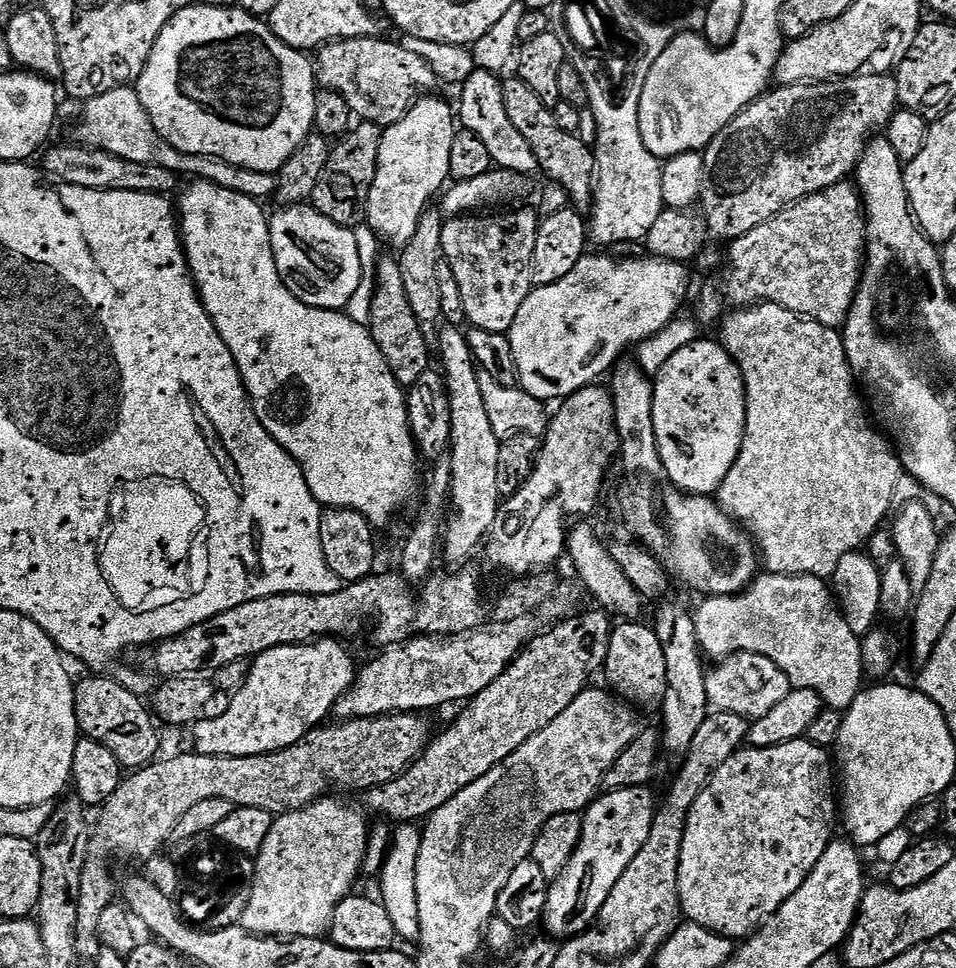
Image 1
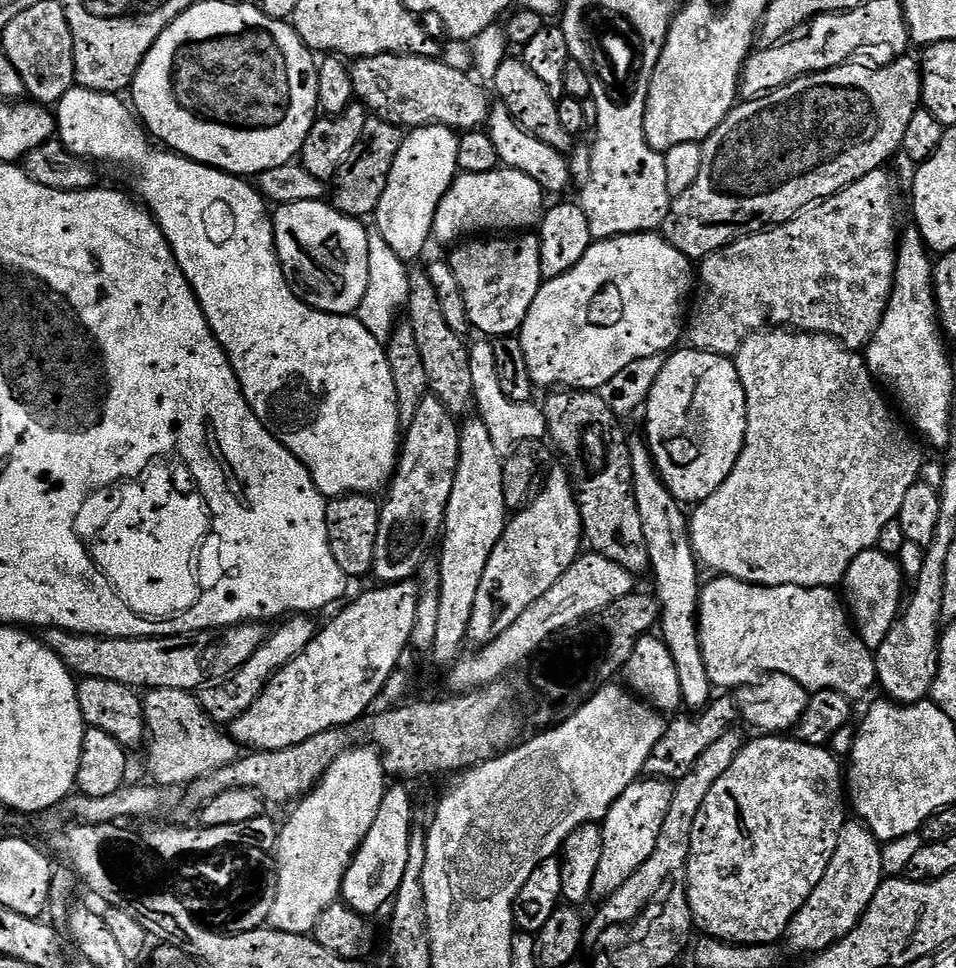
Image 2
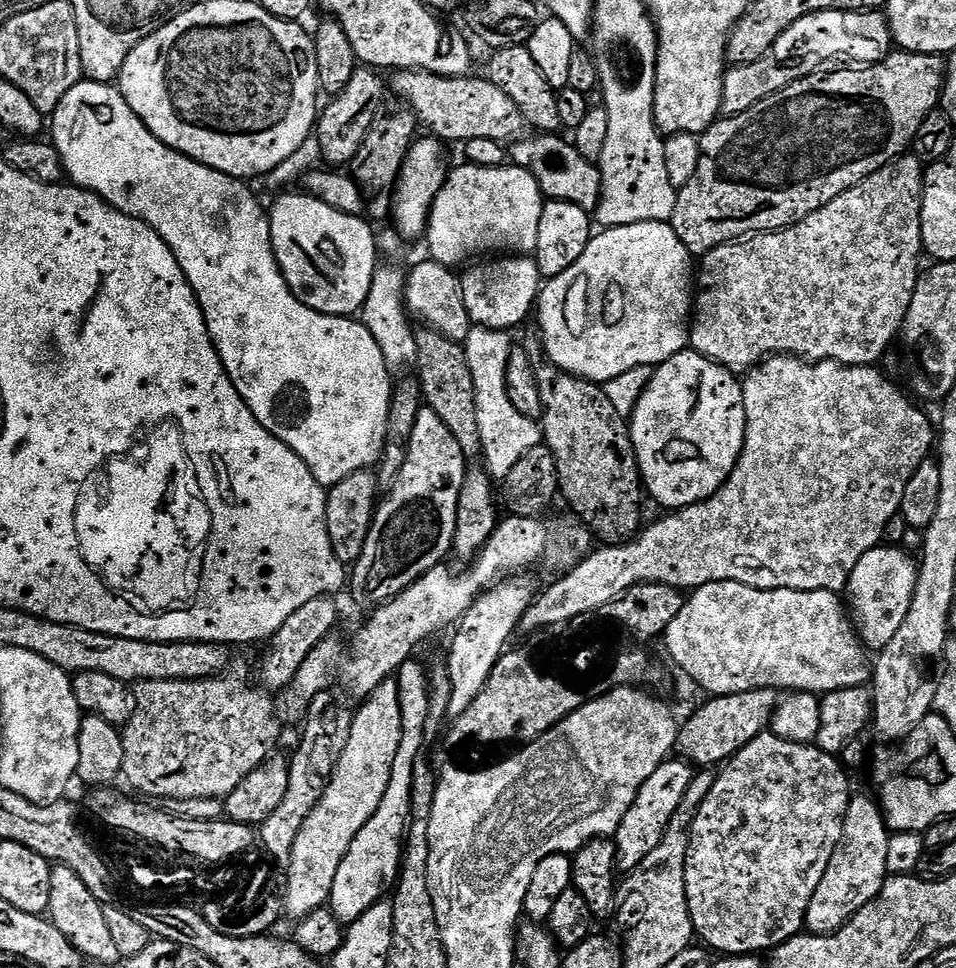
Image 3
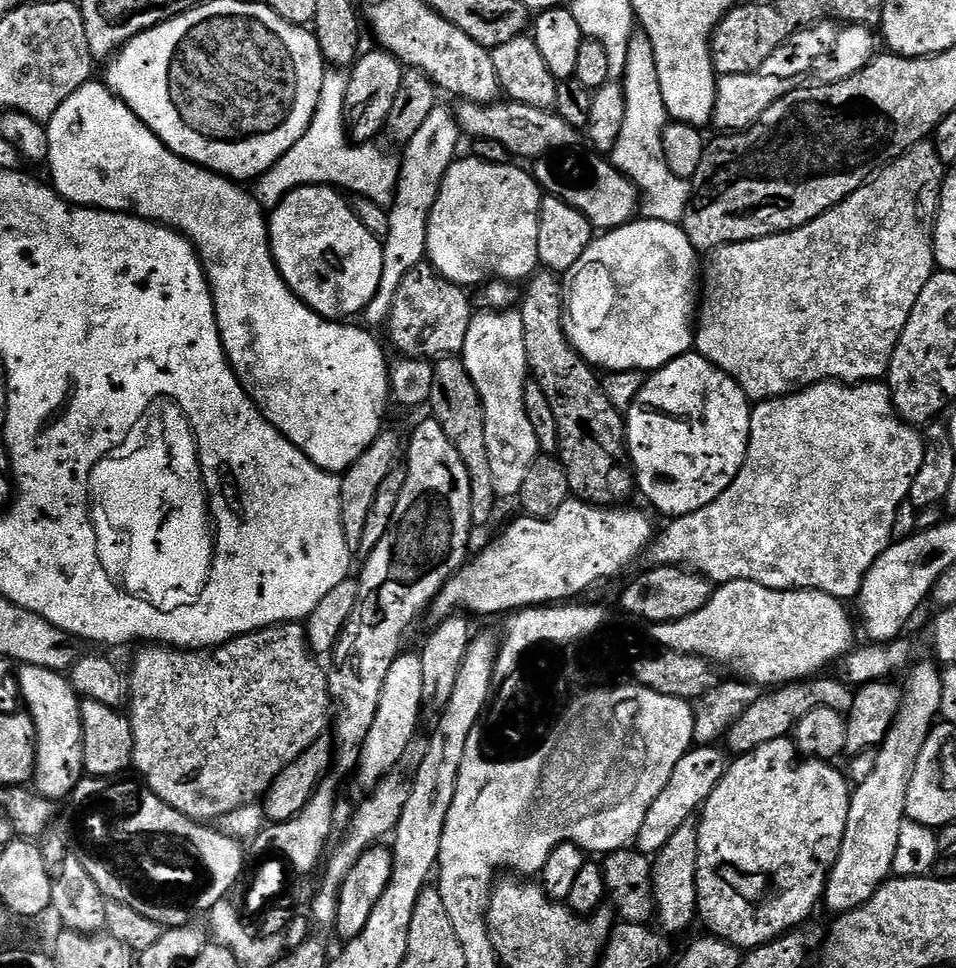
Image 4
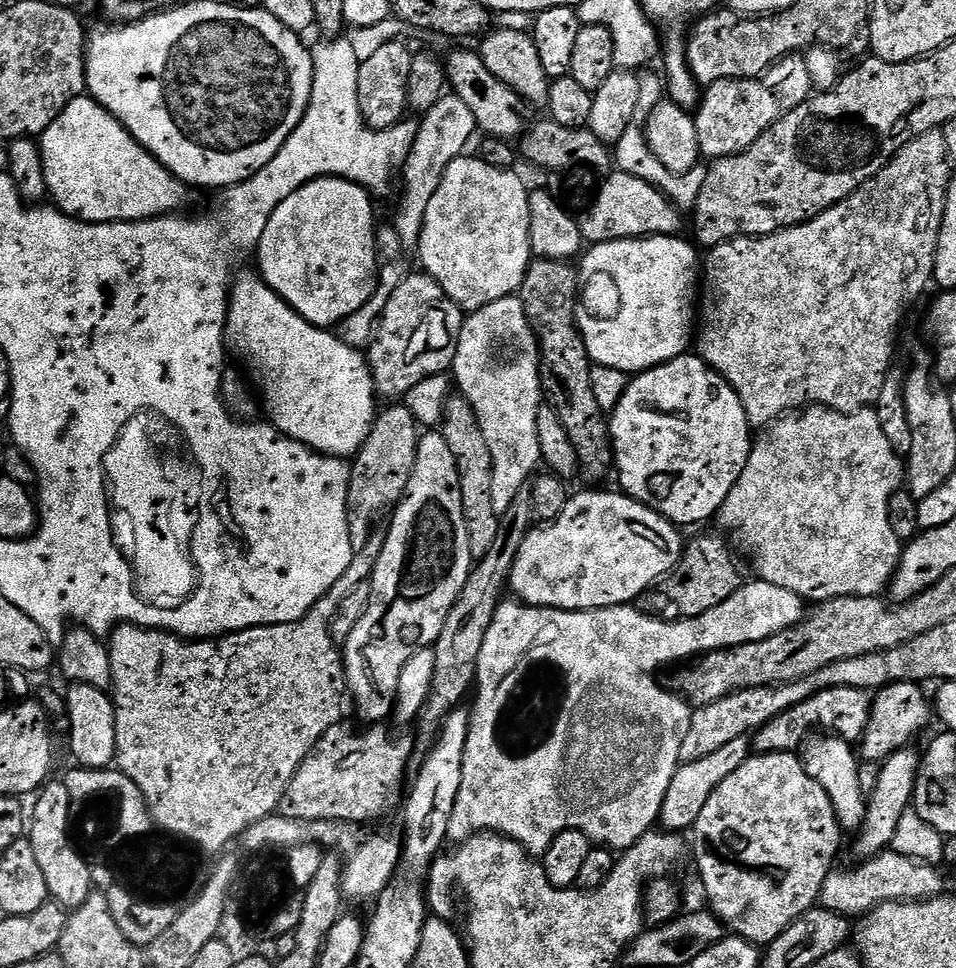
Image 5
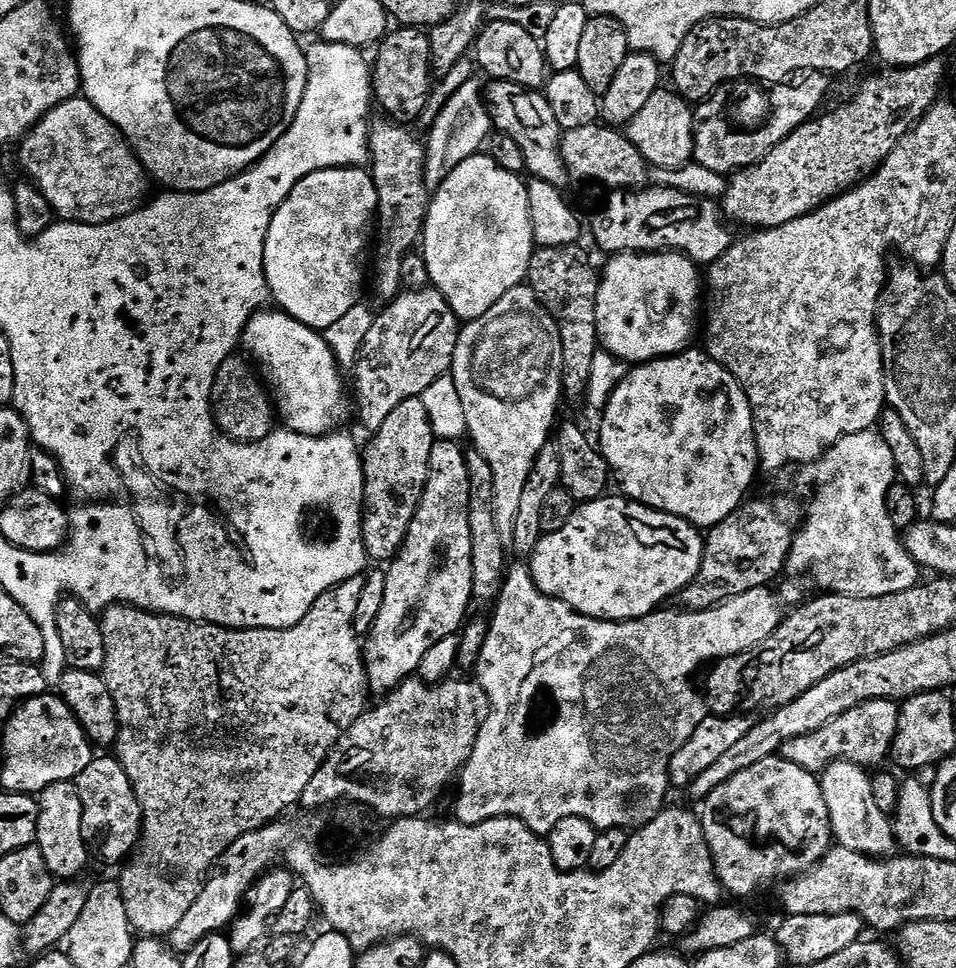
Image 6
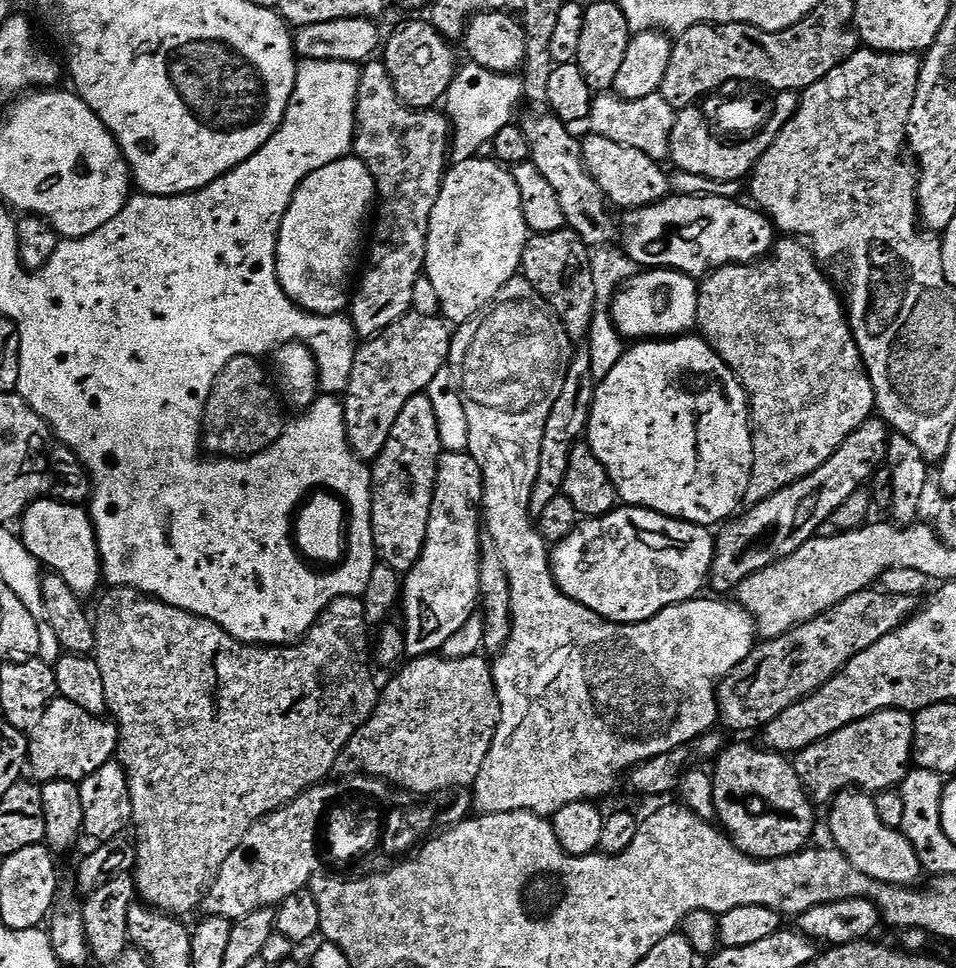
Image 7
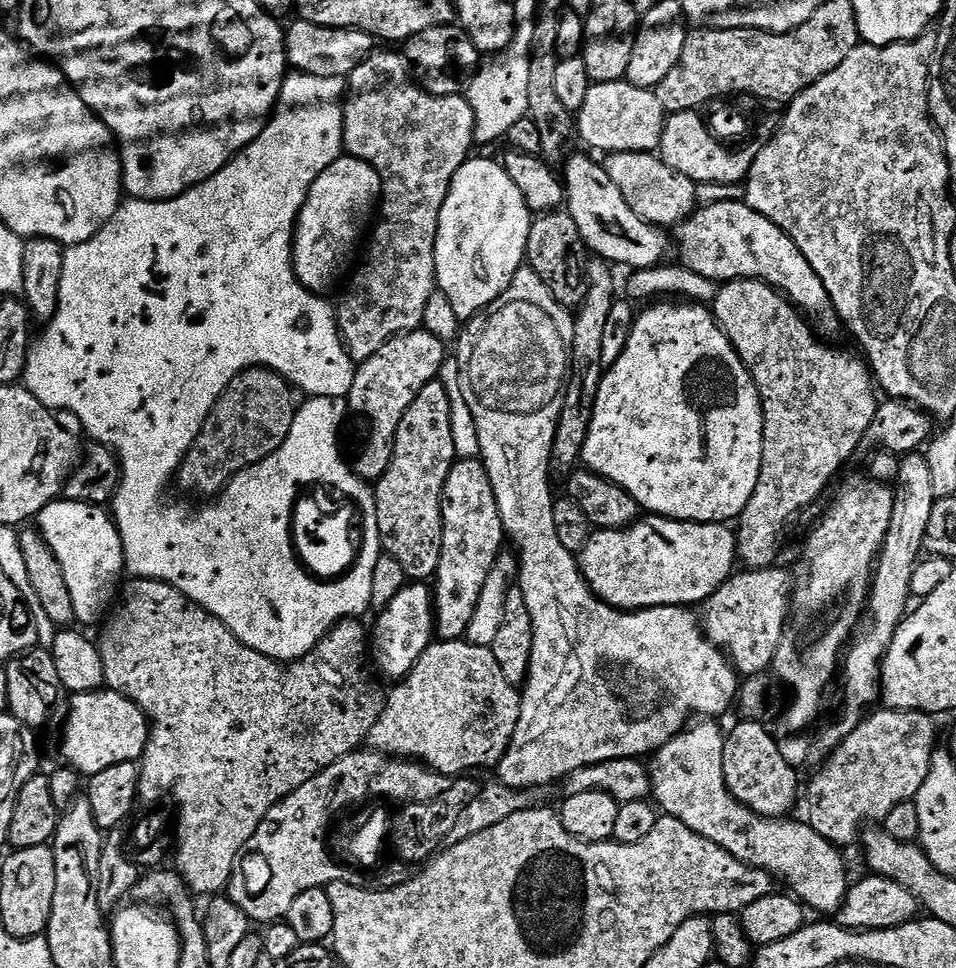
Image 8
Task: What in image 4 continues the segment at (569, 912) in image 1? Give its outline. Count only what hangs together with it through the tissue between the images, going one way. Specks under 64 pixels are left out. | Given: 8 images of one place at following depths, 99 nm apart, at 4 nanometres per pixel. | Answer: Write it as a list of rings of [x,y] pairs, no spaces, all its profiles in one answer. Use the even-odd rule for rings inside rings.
[[[696,746],[687,752],[678,762],[670,782],[666,782],[666,790],[658,794],[654,806],[650,806],[650,814],[646,814],[646,822],[642,822],[642,830],[636,835],[634,844],[645,856],[655,857],[677,833],[678,828],[687,820],[693,819],[703,809],[704,803],[718,786],[726,771],[726,759],[716,746]]]

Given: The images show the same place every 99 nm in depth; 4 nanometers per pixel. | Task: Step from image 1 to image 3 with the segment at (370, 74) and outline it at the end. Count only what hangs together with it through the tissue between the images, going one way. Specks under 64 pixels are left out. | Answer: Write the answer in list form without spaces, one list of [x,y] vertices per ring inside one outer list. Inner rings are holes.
[[[393,71],[390,76],[390,88],[397,92],[405,100],[407,107],[415,112],[417,121],[429,128],[427,130],[433,137],[441,141],[457,140],[463,142],[470,138],[494,138],[501,142],[512,142],[523,137],[526,132],[526,125],[518,106],[506,98],[498,86],[494,86],[491,80],[481,78],[475,80],[475,75],[466,76],[436,76],[432,72],[402,72]]]

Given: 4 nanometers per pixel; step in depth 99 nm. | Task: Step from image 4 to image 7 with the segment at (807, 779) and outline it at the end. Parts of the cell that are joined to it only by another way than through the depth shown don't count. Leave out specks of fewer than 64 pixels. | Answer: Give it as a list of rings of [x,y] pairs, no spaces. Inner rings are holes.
[[[733,743],[719,755],[714,764],[716,772],[714,771],[713,777],[716,816],[723,831],[745,855],[753,860],[781,859],[783,856],[803,852],[809,847],[808,839],[816,828],[816,812],[812,809],[813,797],[800,781],[793,761],[787,755],[771,750],[763,751],[759,752],[748,744]]]

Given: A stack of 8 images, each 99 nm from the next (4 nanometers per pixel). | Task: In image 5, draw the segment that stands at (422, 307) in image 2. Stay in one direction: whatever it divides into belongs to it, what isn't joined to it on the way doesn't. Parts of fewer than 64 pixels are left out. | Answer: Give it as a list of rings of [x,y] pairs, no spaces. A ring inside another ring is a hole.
[[[459,394],[448,397],[448,405],[444,407],[442,431],[446,442],[450,442],[450,450],[454,450],[454,458],[460,467],[462,514],[466,514],[466,534],[470,534],[470,554],[473,561],[483,562],[490,554],[490,546],[494,546],[501,517],[501,513],[494,510],[494,497],[490,495],[494,487],[490,446],[486,446],[486,438],[478,426],[474,410]]]

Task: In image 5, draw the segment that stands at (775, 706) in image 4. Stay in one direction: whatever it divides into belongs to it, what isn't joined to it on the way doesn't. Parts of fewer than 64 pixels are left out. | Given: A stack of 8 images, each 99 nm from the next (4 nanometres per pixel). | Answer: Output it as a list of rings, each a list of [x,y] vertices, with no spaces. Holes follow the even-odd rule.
[[[832,687],[820,691],[761,726],[753,737],[753,749],[760,754],[797,751],[807,741],[806,736],[810,730],[818,725],[824,728],[823,731],[835,734],[841,739],[849,742],[859,741],[868,728],[873,703],[873,693],[864,689]]]

